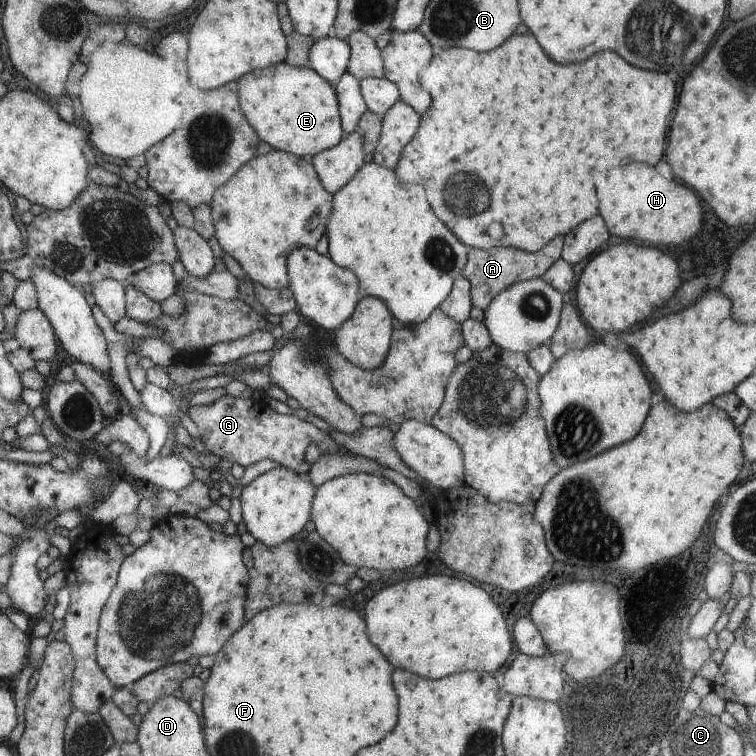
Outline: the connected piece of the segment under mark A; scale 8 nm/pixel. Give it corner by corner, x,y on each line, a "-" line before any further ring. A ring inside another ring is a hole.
555,236
536,252
529,253
512,247
492,247
487,249
469,247
468,262
465,264
461,277
466,277
472,285
473,306
484,310
497,298
499,292
512,286
518,281
525,281
541,277
556,263
562,252
564,236

